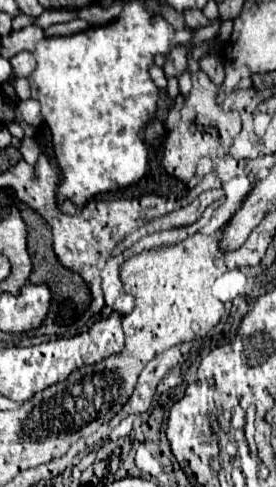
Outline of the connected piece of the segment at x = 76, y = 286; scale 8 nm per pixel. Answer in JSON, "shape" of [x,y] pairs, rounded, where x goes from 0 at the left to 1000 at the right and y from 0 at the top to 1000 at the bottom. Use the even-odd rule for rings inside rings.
{"shape":[[[83,423],[76,431],[76,444],[98,460],[98,476],[105,476],[105,522],[120,526],[120,559],[112,559],[112,579],[120,583],[170,583],[185,604],[192,604],[192,620],[185,620],[185,632],[178,632],[178,649],[192,653],[192,661],[207,669],[250,669],[264,665],[279,653],[301,649],[301,641],[322,632],[330,624],[330,595],[322,587],[308,583],[308,575],[264,559],[264,554],[243,554],[199,526],[192,517],[192,485],[185,485],[185,468],[178,460],[112,427]]]}

